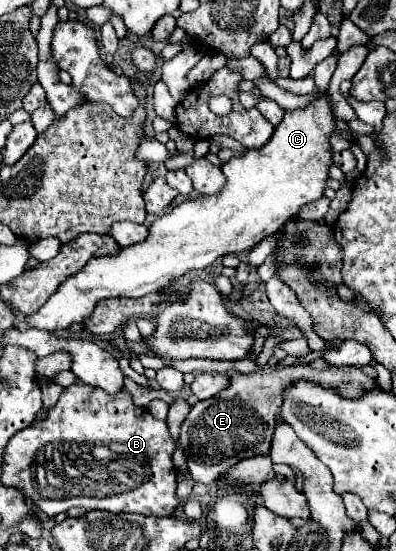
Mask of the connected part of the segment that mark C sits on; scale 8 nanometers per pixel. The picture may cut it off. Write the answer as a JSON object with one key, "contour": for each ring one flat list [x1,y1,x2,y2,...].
{"contour":[[319,96,307,108,287,110,263,148,247,150,223,164,227,184,221,192,177,204,149,226,145,240,121,246,117,254,91,258,49,296,39,312,27,316,27,322,49,332,67,330,73,324,85,324,101,300,115,296,141,298,169,286,183,274,211,266,225,254,251,250,263,238,275,234,303,204,323,196,331,164,329,138,337,130,349,128,347,122,333,118,327,96]]}

